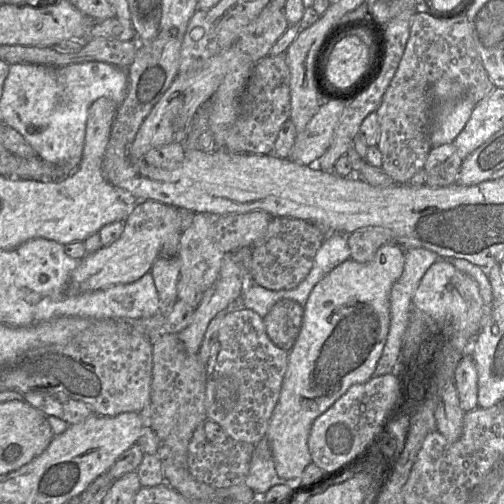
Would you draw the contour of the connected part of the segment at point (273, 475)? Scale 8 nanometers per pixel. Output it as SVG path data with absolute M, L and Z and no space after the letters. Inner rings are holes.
M266 438L254 444L250 469L243 484L256 495L264 495L271 487L287 483L276 472L270 446Z

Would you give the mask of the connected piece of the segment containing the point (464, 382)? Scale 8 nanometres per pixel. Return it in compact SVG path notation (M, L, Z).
M470 355L464 356L455 370L455 386L465 413L478 408L478 375Z

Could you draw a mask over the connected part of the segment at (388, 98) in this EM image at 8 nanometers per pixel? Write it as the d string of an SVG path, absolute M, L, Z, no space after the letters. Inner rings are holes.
M415 13L397 71L376 110L380 127L377 147L382 154L381 167L396 184L408 184L415 173L424 169L432 149L429 140L434 106L431 89L441 78L456 79L476 105L495 88L475 49L466 15L439 20L427 13Z

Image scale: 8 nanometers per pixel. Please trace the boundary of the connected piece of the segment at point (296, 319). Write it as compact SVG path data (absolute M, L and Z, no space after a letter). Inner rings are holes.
M282 299L263 317L266 333L276 346L291 350L301 328L303 312L304 307L298 302Z

